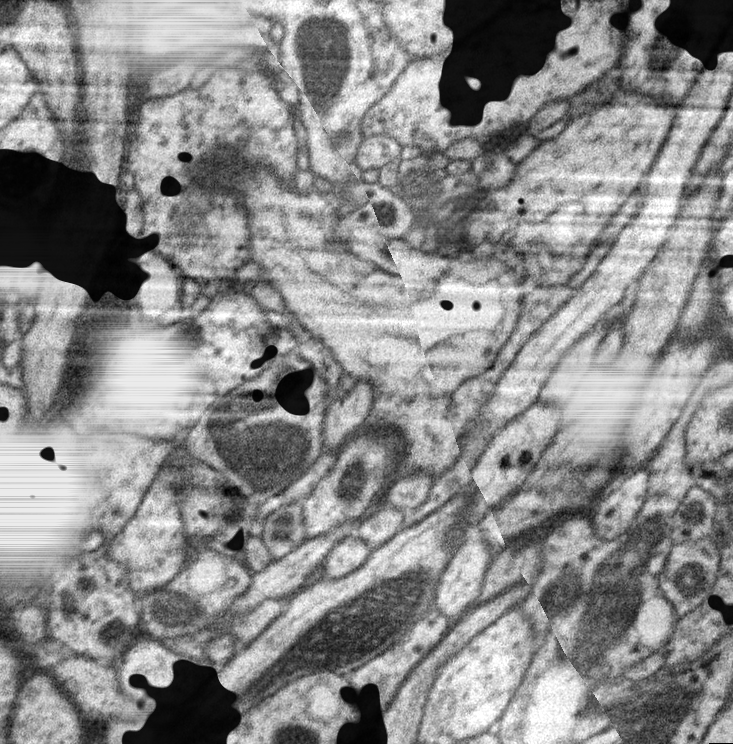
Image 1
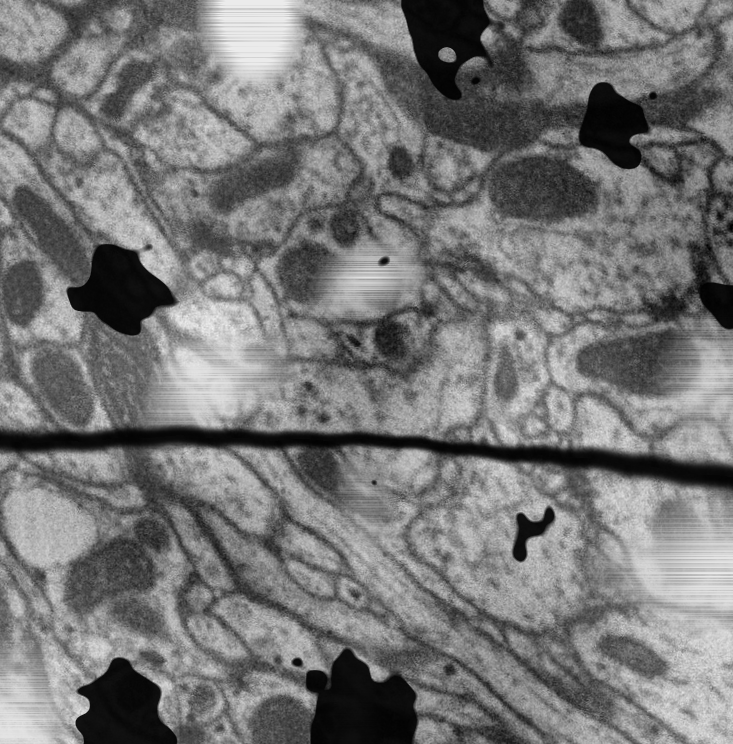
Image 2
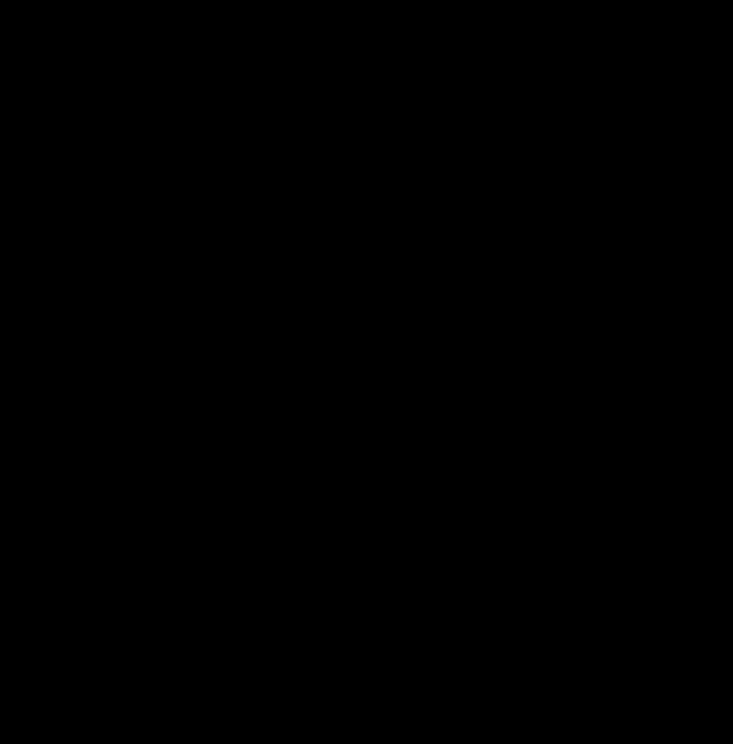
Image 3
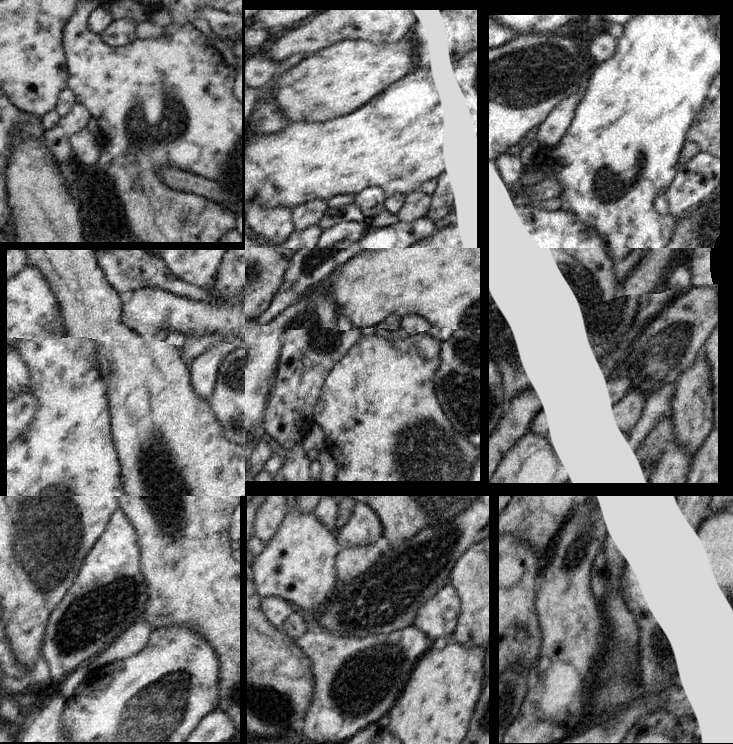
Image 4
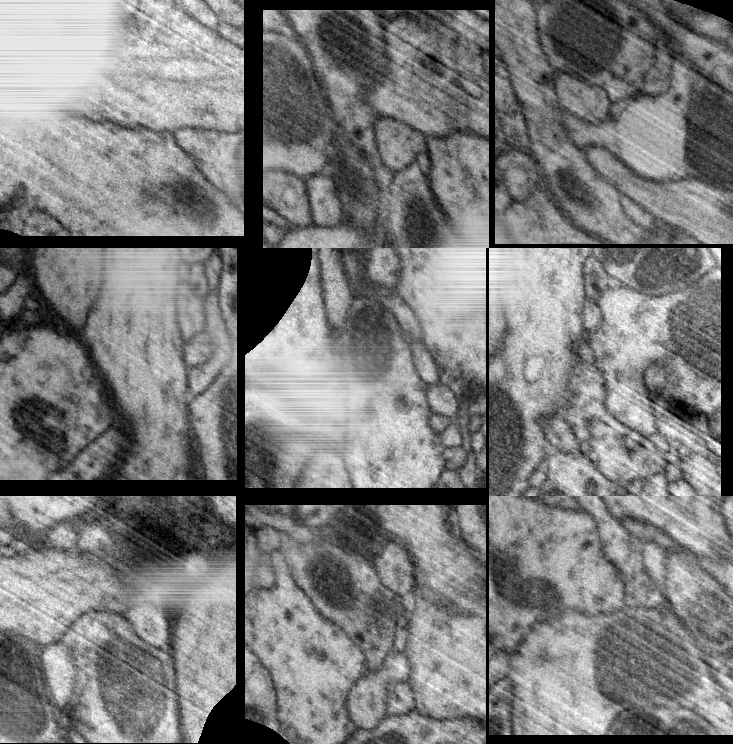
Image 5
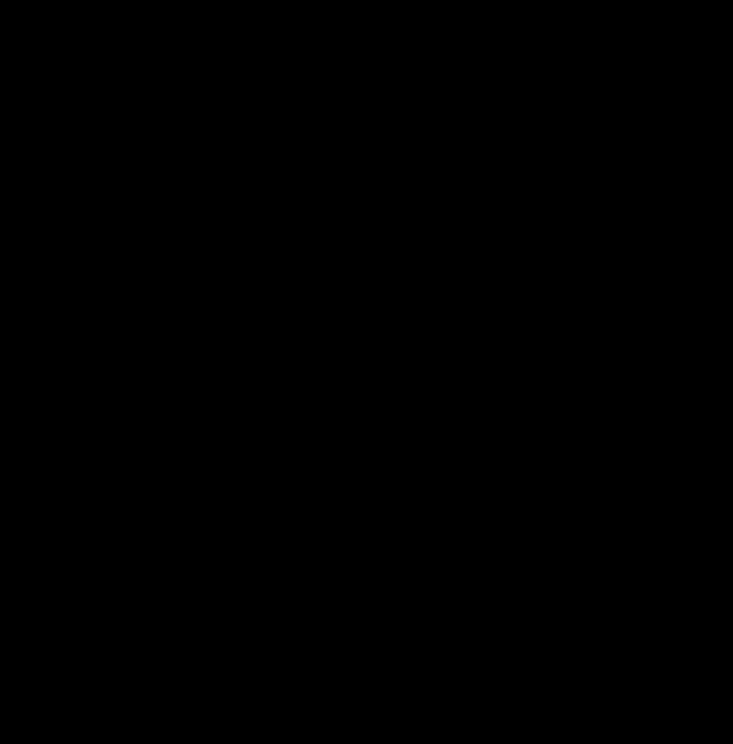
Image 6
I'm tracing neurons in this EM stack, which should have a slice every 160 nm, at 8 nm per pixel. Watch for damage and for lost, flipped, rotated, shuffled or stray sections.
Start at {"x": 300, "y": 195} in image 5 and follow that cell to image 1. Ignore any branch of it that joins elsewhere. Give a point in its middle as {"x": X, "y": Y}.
{"x": 376, "y": 530}

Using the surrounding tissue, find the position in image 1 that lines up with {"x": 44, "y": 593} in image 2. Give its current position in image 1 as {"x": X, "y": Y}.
{"x": 600, "y": 674}

